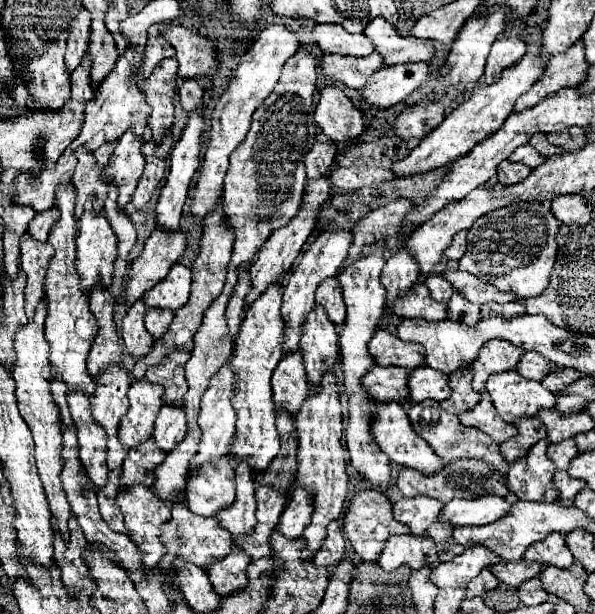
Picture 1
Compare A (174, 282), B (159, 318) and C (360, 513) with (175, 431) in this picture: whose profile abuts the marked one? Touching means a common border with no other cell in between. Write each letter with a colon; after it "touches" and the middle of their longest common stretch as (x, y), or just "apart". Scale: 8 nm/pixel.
A: apart
B: apart
C: apart

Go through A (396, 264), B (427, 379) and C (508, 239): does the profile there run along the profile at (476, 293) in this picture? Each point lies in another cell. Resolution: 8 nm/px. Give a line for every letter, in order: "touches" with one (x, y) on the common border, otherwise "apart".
A: apart
B: apart
C: touches (489, 282)

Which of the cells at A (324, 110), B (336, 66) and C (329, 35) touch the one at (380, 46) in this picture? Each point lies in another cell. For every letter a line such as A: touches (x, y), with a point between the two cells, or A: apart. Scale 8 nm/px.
A: apart
B: touches (380, 56)
C: touches (369, 41)

